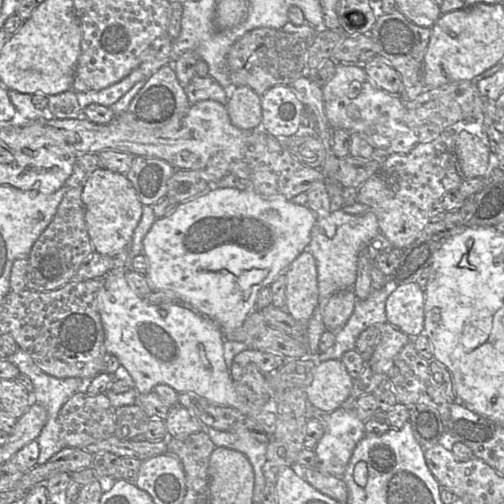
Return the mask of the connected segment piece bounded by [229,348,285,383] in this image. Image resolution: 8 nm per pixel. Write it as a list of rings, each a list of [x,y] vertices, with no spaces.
[[[245,348],[233,357],[229,372],[236,383],[242,377],[247,364],[254,364],[261,373],[267,374],[276,370],[283,362],[285,362],[284,357],[279,354]]]

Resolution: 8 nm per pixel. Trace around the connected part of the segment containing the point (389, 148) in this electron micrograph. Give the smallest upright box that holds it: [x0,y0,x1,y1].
[322,63,488,157]

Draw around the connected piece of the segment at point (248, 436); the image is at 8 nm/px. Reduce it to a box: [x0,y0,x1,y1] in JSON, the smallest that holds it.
[202,426,267,503]

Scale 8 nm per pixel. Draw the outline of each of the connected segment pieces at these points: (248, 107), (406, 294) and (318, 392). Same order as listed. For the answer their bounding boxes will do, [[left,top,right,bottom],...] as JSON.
[[224,86,262,130],[386,283,424,339],[306,359,353,413]]

